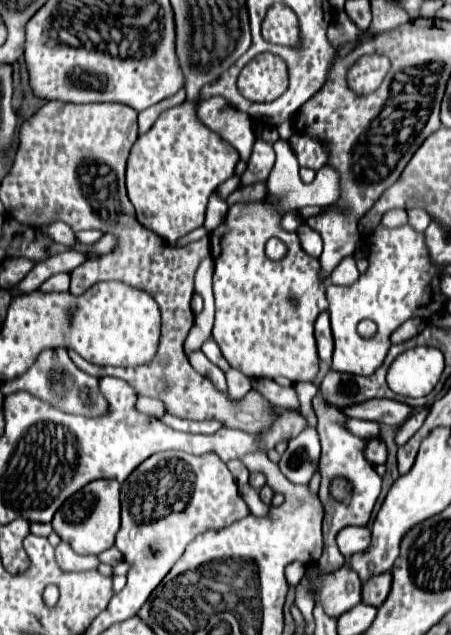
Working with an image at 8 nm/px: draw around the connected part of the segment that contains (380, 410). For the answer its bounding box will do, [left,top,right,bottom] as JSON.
[344,400,412,426]

